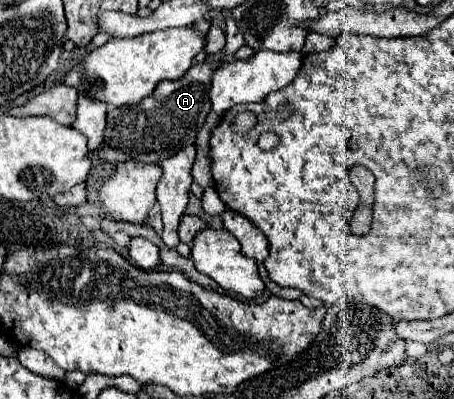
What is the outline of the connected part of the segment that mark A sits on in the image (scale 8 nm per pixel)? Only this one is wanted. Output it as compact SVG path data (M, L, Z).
M204 61L192 65L184 77L176 81L162 81L150 97L146 97L140 105L132 107L114 107L108 111L108 127L106 127L106 145L98 153L90 153L94 163L120 163L126 159L136 159L142 163L160 163L172 153L180 151L186 145L194 145L200 127L204 125L206 115L210 113L210 81L214 71L224 65L222 61Z

